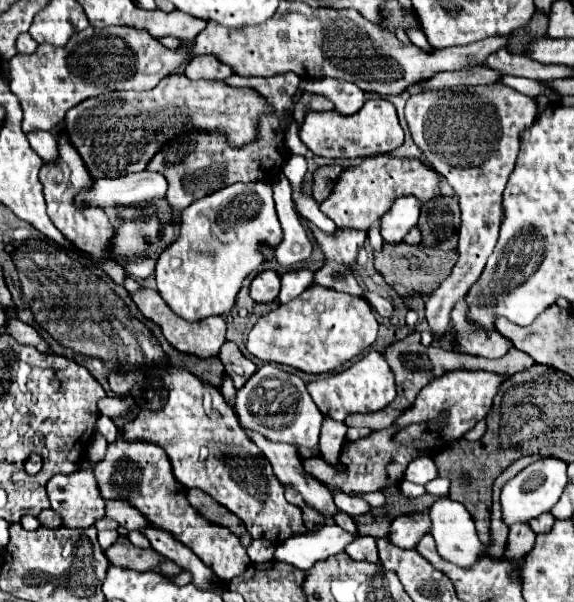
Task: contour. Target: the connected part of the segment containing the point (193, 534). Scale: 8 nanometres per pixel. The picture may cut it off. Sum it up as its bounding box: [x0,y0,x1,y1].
[93,436,251,582]

